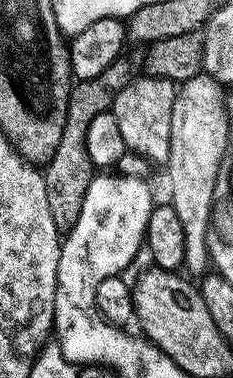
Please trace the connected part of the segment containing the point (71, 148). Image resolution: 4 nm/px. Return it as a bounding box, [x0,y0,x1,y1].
[44,56,135,235]

